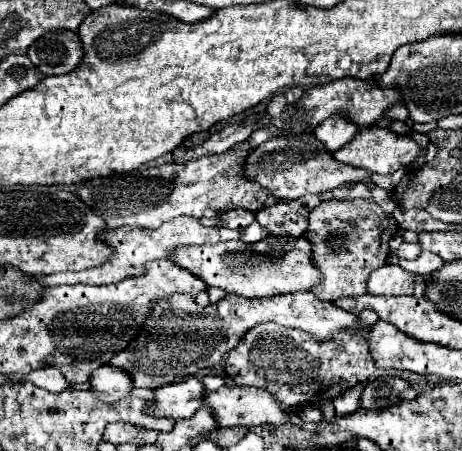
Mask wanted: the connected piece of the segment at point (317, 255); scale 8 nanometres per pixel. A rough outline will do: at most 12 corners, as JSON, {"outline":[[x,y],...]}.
{"outline":[[364,198],[330,200],[304,238],[334,302],[364,294],[390,256],[384,234],[360,230]]}

